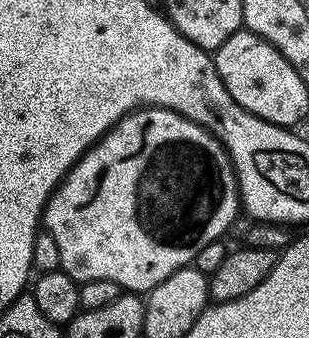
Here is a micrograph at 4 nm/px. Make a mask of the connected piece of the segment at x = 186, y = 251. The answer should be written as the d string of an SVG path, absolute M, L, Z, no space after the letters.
M147 107L129 112L106 133L102 139L98 139L77 163L66 173L60 185L53 190L53 196L49 198L49 204L43 212L43 227L58 246L60 270L65 271L78 284L87 281L115 281L129 293L148 293L152 291L159 281L171 277L180 267L190 266L196 260L199 249L218 242L221 234L237 219L237 211L242 210L241 194L237 191L237 174L233 171L233 163L229 154L225 152L225 146L209 131L205 131L198 123L193 123L187 117L183 117L177 111L170 111L167 107Z

